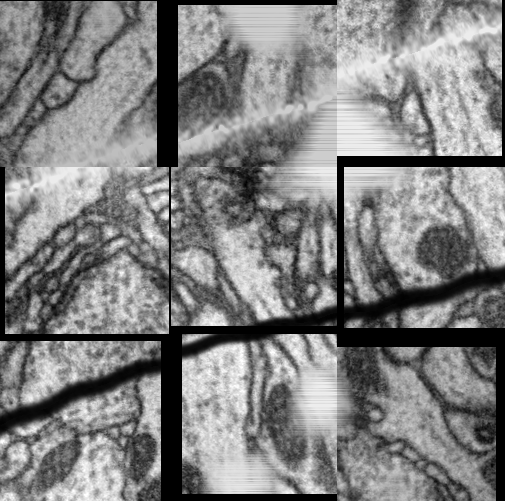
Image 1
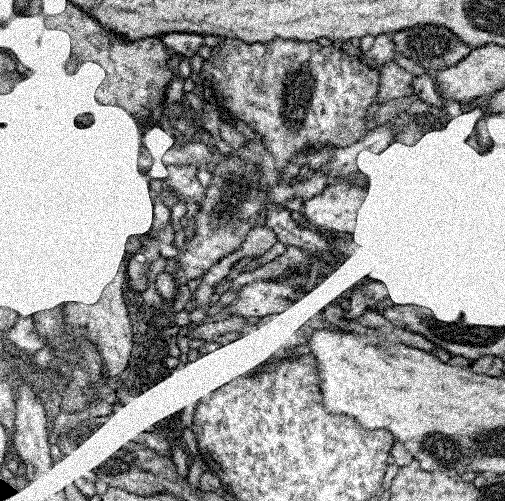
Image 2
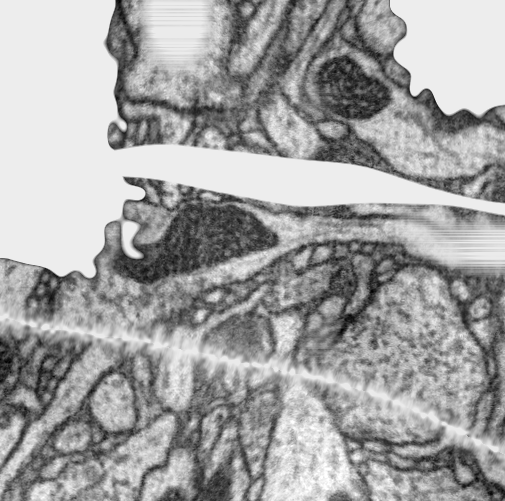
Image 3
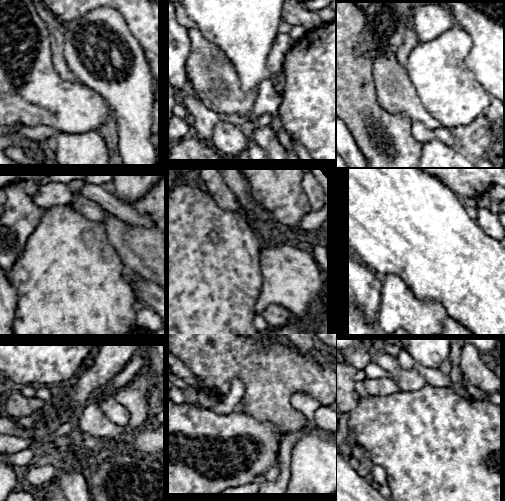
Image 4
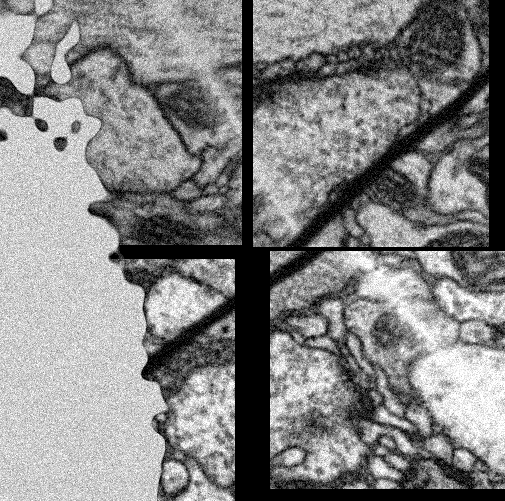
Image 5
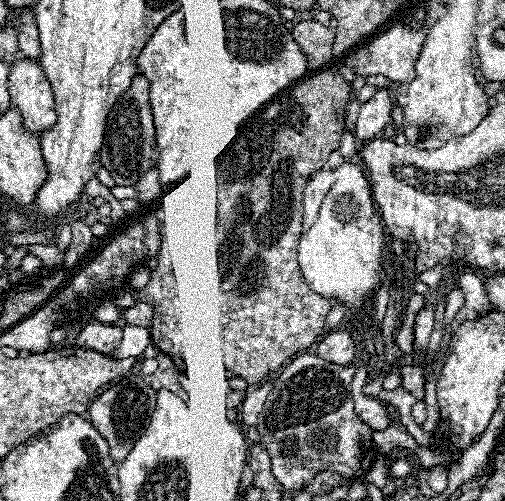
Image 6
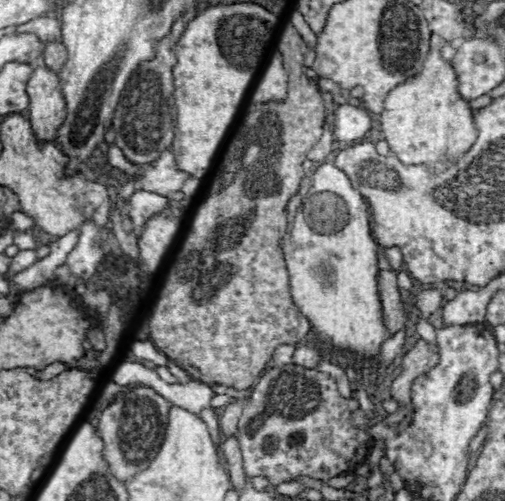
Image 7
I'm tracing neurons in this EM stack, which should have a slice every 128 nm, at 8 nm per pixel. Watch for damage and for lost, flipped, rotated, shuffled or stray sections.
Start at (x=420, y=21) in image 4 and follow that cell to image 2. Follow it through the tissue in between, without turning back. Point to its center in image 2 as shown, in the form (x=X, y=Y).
(x=24, y=337)

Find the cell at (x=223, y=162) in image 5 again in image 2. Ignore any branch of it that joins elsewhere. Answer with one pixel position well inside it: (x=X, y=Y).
(x=182, y=181)

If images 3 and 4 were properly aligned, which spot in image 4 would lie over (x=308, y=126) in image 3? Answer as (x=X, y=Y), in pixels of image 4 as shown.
(x=159, y=182)

